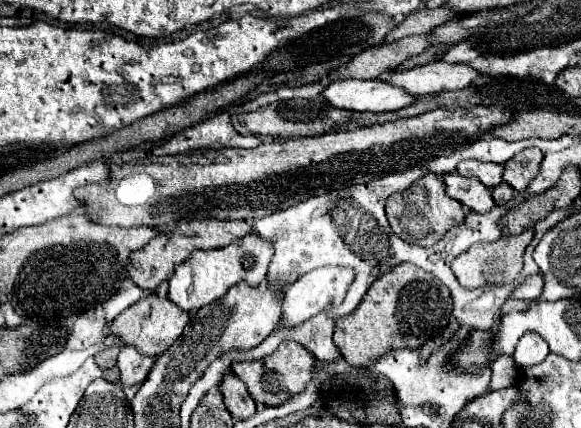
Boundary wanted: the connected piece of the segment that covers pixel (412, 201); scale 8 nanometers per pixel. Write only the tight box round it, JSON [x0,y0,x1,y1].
[386,173,464,247]

